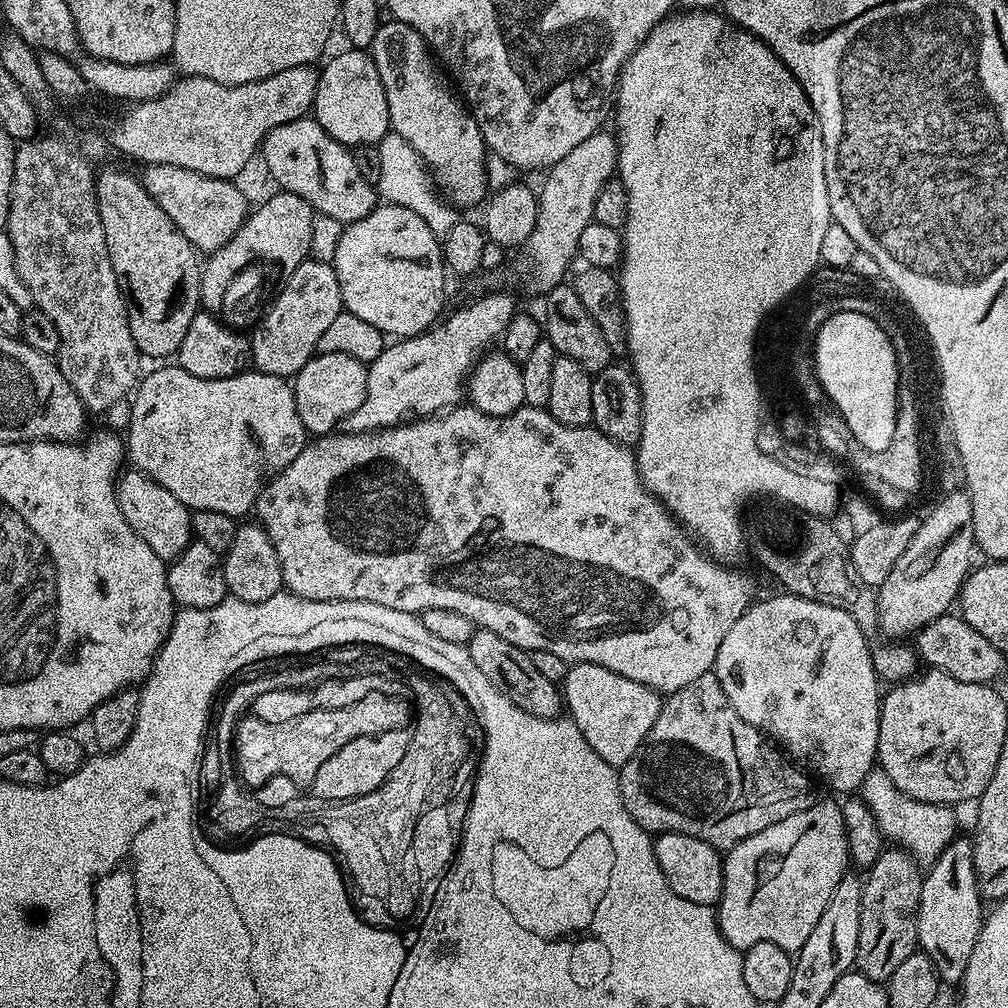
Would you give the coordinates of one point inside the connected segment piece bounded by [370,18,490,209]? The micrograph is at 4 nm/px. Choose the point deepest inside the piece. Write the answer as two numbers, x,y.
422,107

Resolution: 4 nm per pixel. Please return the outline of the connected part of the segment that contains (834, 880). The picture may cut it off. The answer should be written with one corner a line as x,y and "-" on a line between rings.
814,802
806,810
802,810
798,814
790,814
790,818
782,818
782,822
774,822
774,826
766,826
766,830
758,830
758,834
754,834
727,849
723,862
724,885
722,886
722,894
718,905
718,923
720,932
726,938
726,942
730,942
732,948
741,950
754,946
758,942
774,942
774,946
782,946
782,950
786,950
789,954
795,954
799,952
802,946
806,946
806,938
810,938
818,918
822,918
822,910
826,910
826,902
830,902
830,894
834,894
834,886
838,886
838,882
846,875
847,868
844,867
849,867
850,864
846,830
842,822
840,804
836,802
834,804

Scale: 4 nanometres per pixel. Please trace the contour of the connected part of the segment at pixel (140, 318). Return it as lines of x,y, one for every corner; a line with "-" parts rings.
104,168
95,173
96,178
96,201
98,202
98,214
102,218
102,230
106,234
106,250
110,254
110,266
114,270
114,278
120,287
120,293
124,299
124,305
128,311
128,321
130,322
130,334
134,338
136,348
140,352
141,357
148,358
153,356
154,359
160,360
163,356
175,357
182,346
182,338
186,338
186,329
190,327
190,322
194,322
196,313
201,311
200,307
200,270
202,267
201,257
198,255
196,247
178,230
178,226
174,226
174,222
170,222
170,218
166,214
166,210
162,210
162,206
158,206
158,202
154,202
154,198
150,198
150,194
142,186
139,175
131,176
128,172
123,172
120,168

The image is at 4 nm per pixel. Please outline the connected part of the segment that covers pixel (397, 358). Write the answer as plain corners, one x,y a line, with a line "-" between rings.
492,292
489,296
484,296
481,300
476,300
473,304
468,304
465,308
457,310
453,316
445,315
435,326
428,329
427,332
421,332
418,336
409,336
407,338
397,339
395,342
389,343
385,347
382,354
378,354
378,358
367,365
368,381
366,382
366,398
362,402
362,406
358,406
358,410
354,410
354,414
350,414
350,418
346,418
343,422
343,427
349,432
374,432
382,428
394,428
397,424
411,422
417,418
427,418
433,414
439,414
445,410
451,410
461,403
466,396
466,381
476,363
493,347
492,344
503,337
504,331
508,324
512,321
513,316
518,311
518,305
511,300
504,292

